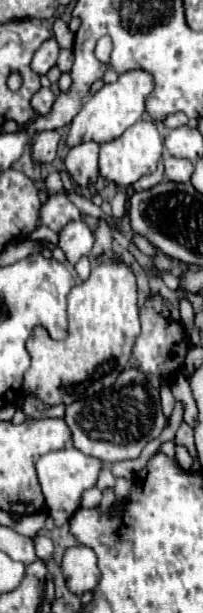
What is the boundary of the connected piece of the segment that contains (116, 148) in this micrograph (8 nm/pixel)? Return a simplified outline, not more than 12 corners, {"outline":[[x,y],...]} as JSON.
{"outline":[[141,120],[101,144],[99,174],[127,188],[155,172],[163,144]]}

